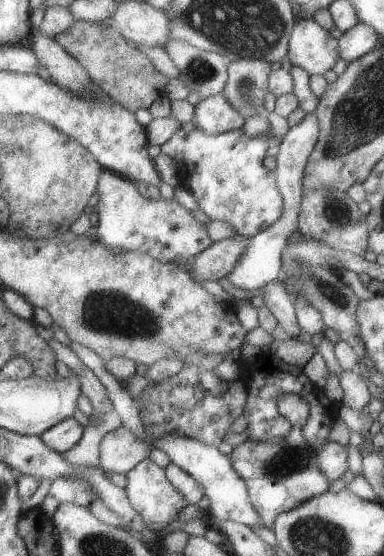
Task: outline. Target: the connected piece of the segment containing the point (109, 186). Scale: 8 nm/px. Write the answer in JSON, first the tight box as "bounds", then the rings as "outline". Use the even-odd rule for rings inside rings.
{"bounds":[96,169,213,263],"outline":[[[105,169],[97,194],[99,220],[96,238],[115,248],[115,251],[148,253],[162,262],[178,263],[179,258],[196,256],[213,243],[205,226],[180,206],[175,198],[171,201],[148,199],[141,193],[138,182],[127,176]]]}

